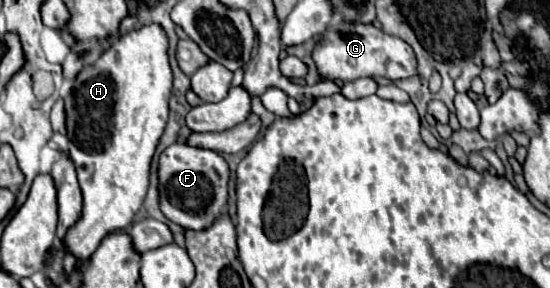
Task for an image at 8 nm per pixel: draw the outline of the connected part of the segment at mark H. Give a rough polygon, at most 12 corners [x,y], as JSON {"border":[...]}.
{"border":[[159,24],[75,80],[77,270],[141,210],[169,116]]}

